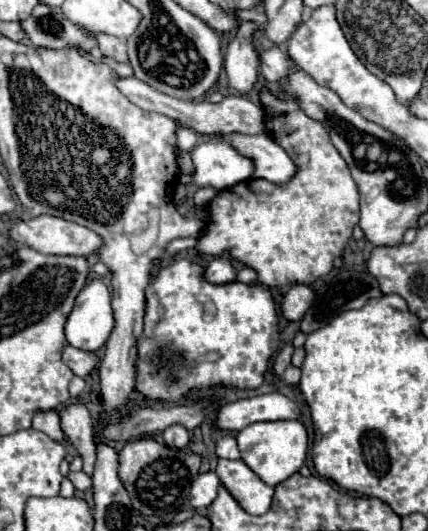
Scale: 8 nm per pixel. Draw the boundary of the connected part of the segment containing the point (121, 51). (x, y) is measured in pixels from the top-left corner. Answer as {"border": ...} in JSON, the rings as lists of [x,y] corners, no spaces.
{"border":[[[95,34],[99,38],[99,50],[105,56],[111,56],[115,62],[127,62],[127,44],[119,38],[107,34]]]}

